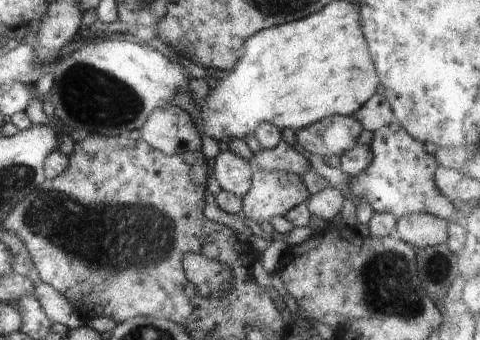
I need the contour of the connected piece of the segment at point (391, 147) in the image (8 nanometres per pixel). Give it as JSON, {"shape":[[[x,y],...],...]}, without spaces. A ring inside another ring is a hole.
{"shape":[[[396,121],[373,131],[372,160],[370,165],[357,176],[349,176],[347,187],[355,206],[364,201],[368,203],[375,212],[392,214],[397,220],[405,215],[417,213],[429,213],[441,217],[447,221],[462,222],[463,216],[456,210],[455,203],[444,197],[436,187],[434,174],[438,167],[434,155],[424,150],[424,144],[413,137]]]}

